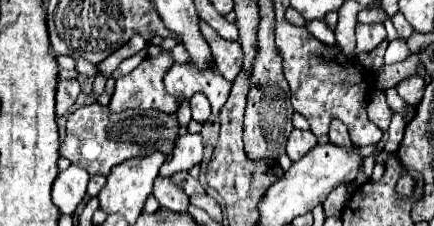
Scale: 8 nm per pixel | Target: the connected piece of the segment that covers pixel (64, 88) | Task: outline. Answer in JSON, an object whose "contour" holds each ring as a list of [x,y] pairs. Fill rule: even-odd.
{"contour":[[[61,80],[57,84],[57,116],[63,116],[79,96],[79,82],[77,80]]]}

